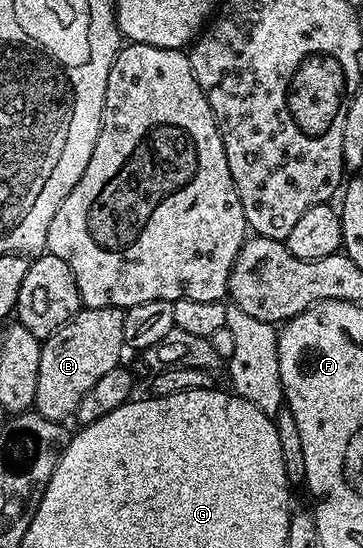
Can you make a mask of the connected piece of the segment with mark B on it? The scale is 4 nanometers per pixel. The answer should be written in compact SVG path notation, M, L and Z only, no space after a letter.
M113 305L110 307L94 307L93 309L82 307L64 326L58 331L54 331L54 335L43 338L40 347L40 358L38 359L38 391L36 392L35 412L42 414L48 421L58 421L61 423L67 422L67 417L71 418L75 414L78 403L82 403L82 395L86 395L86 391L90 391L90 387L94 387L94 383L98 383L98 379L102 379L102 375L106 375L106 371L114 371L121 364L120 356L126 353L124 336L122 335L123 322L124 310L116 309Z

